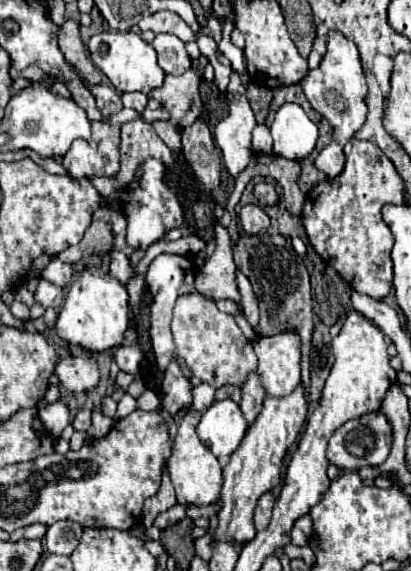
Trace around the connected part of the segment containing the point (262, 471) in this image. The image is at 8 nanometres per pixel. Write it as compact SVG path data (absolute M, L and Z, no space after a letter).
M299 385L293 393L285 397L271 397L267 395L263 401L263 409L257 415L255 423L247 429L247 435L239 449L229 457L227 467L223 469L223 489L221 489L221 511L219 511L219 525L213 535L211 545L217 541L239 543L245 545L255 537L253 525L253 511L259 497L271 491L281 481L281 467L283 457L289 445L297 439L303 423L307 419L307 391Z

